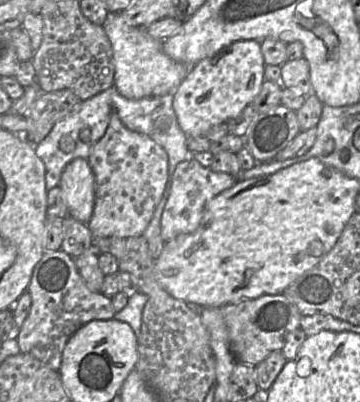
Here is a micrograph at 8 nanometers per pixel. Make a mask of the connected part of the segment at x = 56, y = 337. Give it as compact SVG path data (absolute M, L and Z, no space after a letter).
M63 250L43 254L34 268L28 293L31 296L30 311L16 337L20 352L35 357L56 371L61 366L66 343L81 326L93 320L110 320L115 315L112 299L103 293L91 292L79 275L73 258Z

